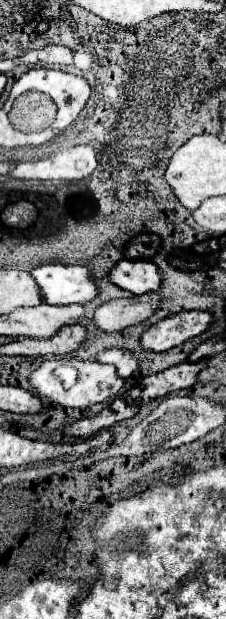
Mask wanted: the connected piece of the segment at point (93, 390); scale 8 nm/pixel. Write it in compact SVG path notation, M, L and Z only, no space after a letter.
M49 359L43 361L29 377L27 377L31 389L35 389L35 393L39 397L49 399L55 405L61 407L77 407L77 409L87 409L95 403L107 401L109 397L115 397L121 387L125 385L123 379L119 379L115 375L115 367L113 365L101 365L95 361L79 361L79 359Z

